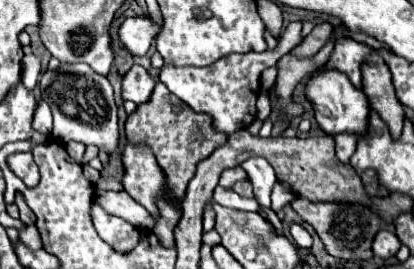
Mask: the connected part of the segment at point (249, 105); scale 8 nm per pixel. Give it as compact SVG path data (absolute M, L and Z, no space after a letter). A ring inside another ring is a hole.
M290 22L286 26L284 36L280 38L278 46L274 50L266 50L260 54L254 54L254 52L230 54L204 68L164 64L158 78L172 94L176 94L182 102L186 102L194 112L210 114L214 118L216 130L220 130L224 134L232 134L236 130L248 128L252 124L252 120L256 118L256 98L260 94L260 74L266 68L276 66L276 62L284 54L288 54L294 46L300 44L300 30L302 30L300 22Z

